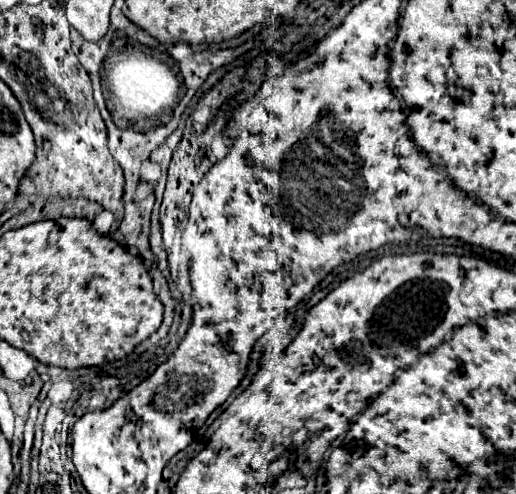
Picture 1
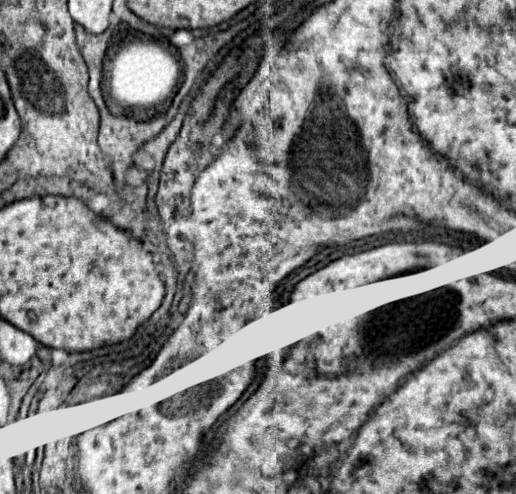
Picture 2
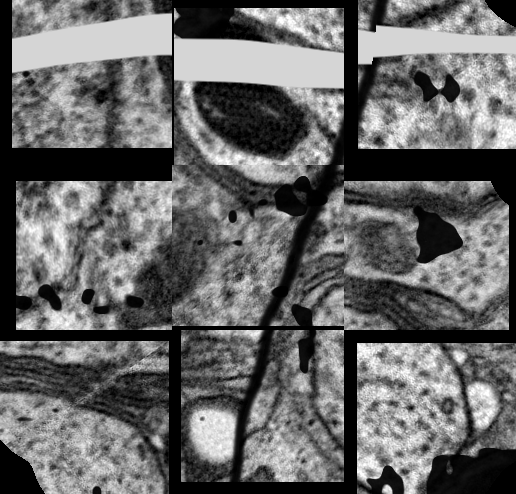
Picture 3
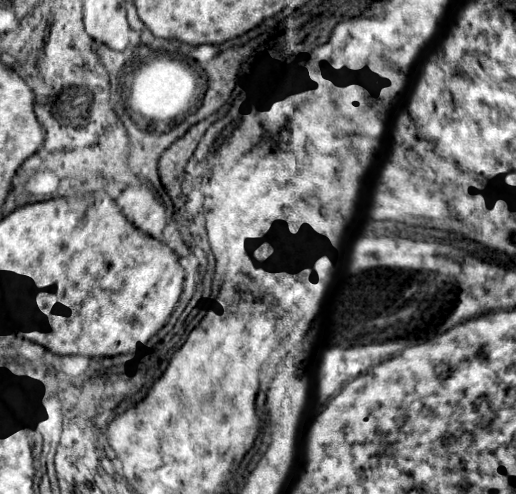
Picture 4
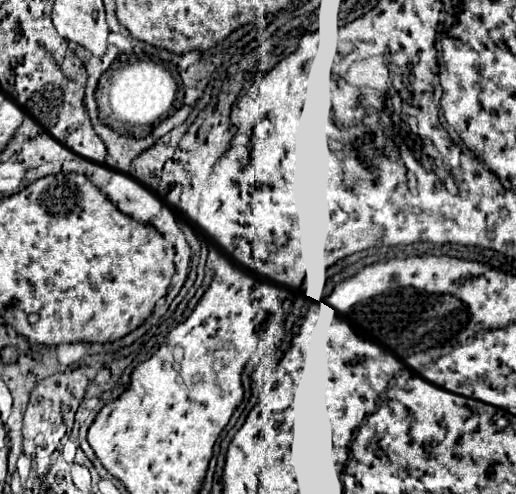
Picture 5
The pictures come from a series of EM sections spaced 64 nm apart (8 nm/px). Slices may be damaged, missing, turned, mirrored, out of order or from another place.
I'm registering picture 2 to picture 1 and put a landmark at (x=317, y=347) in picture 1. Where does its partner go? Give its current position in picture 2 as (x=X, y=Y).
(x=315, y=354)

